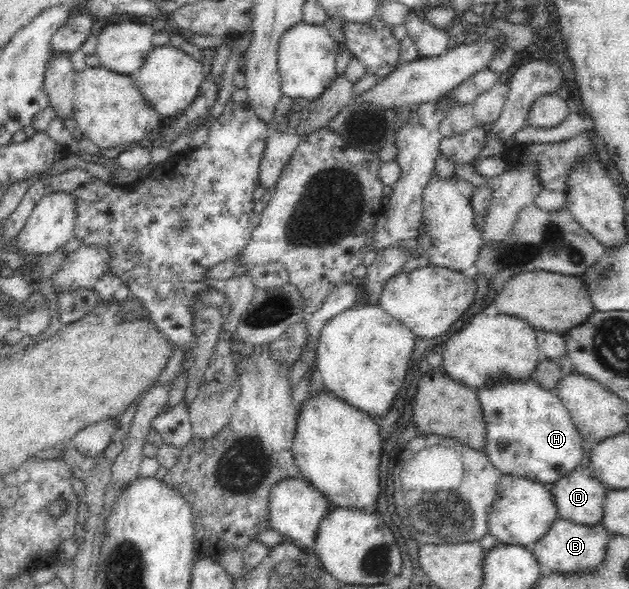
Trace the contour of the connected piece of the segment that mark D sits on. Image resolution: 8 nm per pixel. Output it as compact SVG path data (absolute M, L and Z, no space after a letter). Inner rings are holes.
M579 467L549 485L549 492L557 506L558 516L585 525L595 525L601 522L601 503L605 499L606 490L606 485Z

